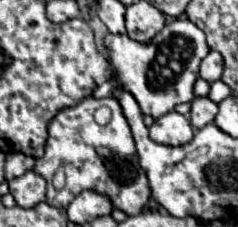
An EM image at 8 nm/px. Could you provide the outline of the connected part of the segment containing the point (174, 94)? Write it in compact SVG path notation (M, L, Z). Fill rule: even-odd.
M188 19L170 21L150 43L138 43L128 35L104 35L104 51L116 69L116 77L104 85L100 85L92 95L94 97L110 97L118 89L124 89L134 95L144 115L160 119L162 115L176 109L180 103L188 103L194 99L194 83L198 79L200 61L208 55L208 45L204 31L198 29Z

